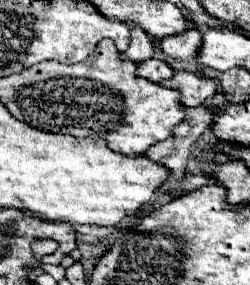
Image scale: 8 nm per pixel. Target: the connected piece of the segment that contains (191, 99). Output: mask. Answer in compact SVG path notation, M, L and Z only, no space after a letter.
M186 70L176 72L170 80L160 82L160 84L166 88L180 90L182 92L180 100L184 106L202 106L208 98L212 98L216 94L216 88L218 88L218 84L214 80L198 76L194 72L186 72Z

